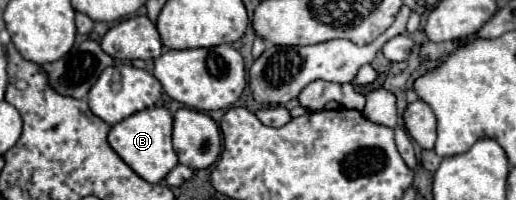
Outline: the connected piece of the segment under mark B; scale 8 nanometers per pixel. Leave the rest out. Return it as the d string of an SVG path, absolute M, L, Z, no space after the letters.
M165 107L143 109L111 127L109 145L141 179L149 183L161 183L167 171L171 171L171 167L179 163L171 145L171 127L173 117Z

